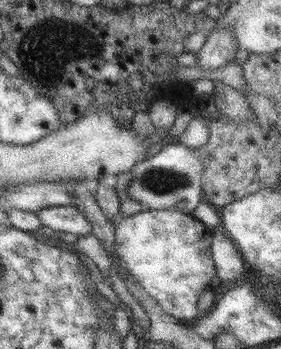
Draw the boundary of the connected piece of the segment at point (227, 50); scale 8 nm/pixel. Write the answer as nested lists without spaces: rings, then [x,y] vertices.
[[[217,26],[211,30],[203,47],[196,53],[197,66],[211,71],[223,68],[233,61],[237,51],[230,27]]]

